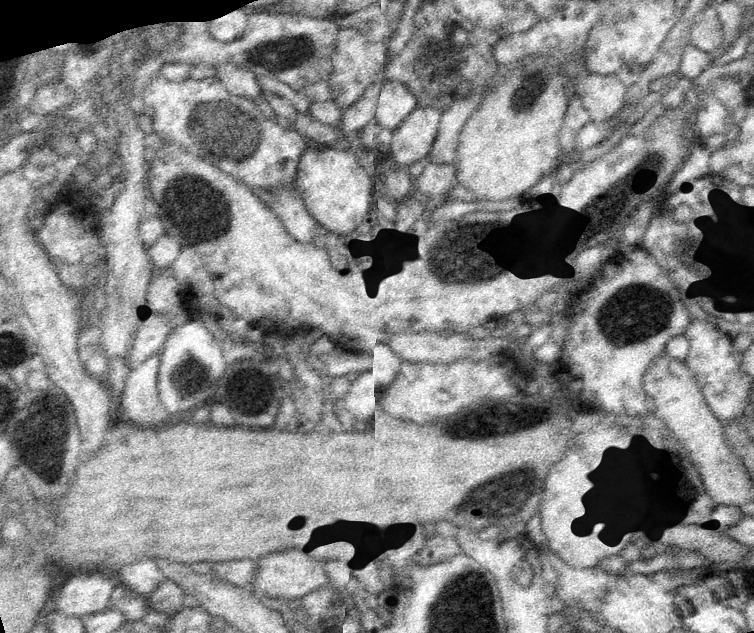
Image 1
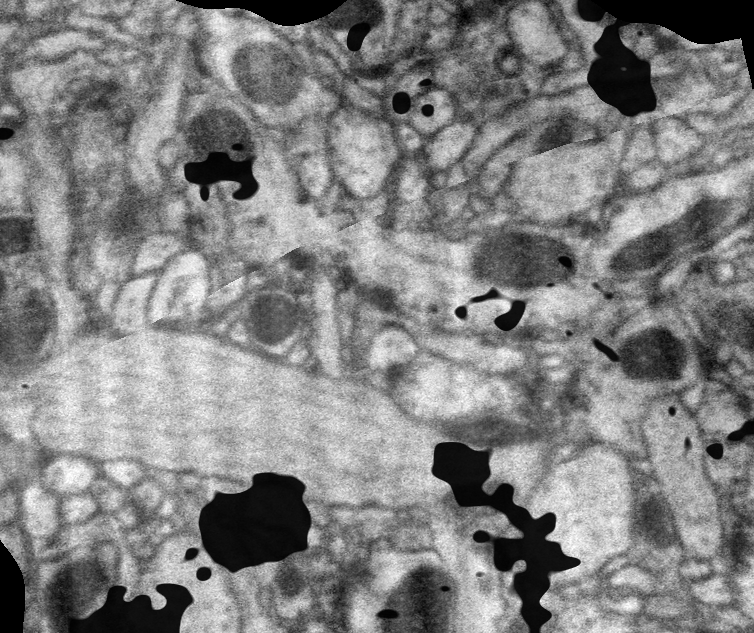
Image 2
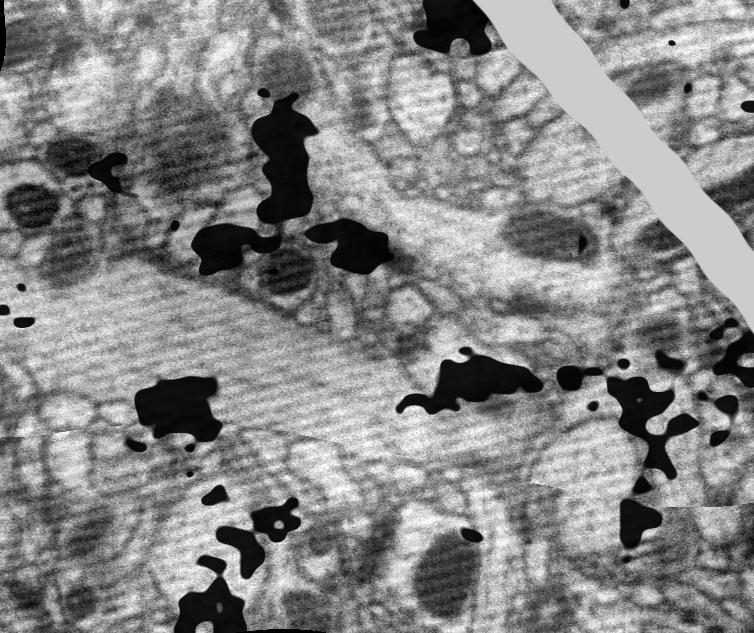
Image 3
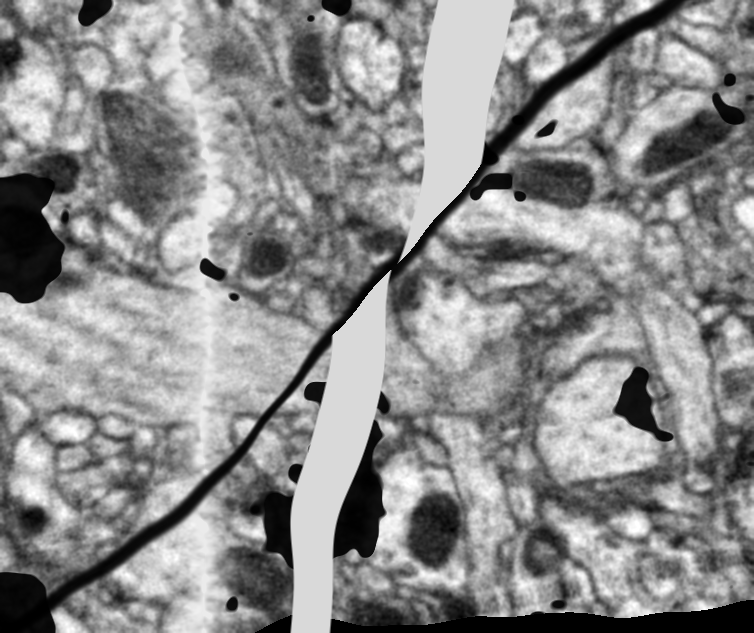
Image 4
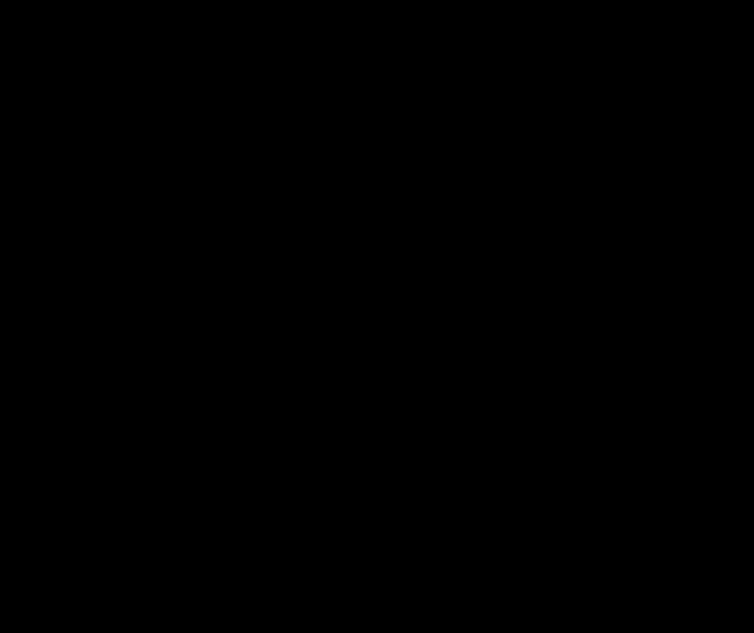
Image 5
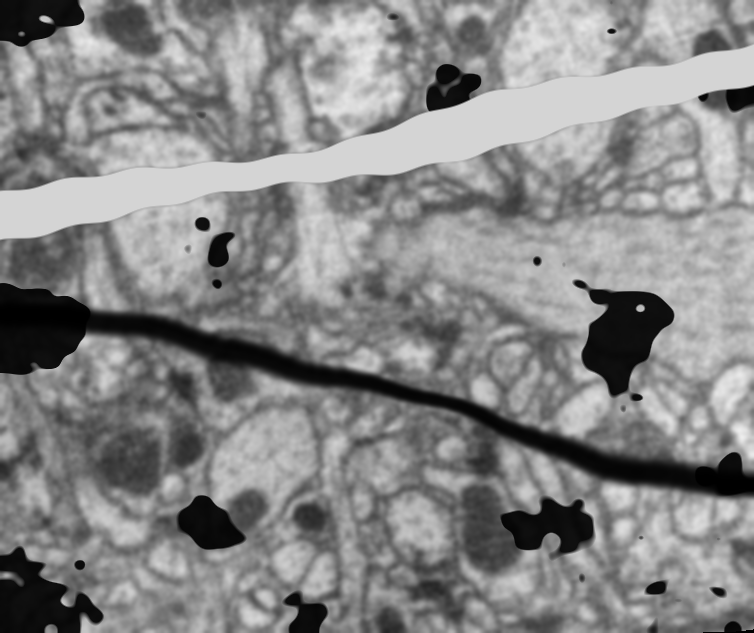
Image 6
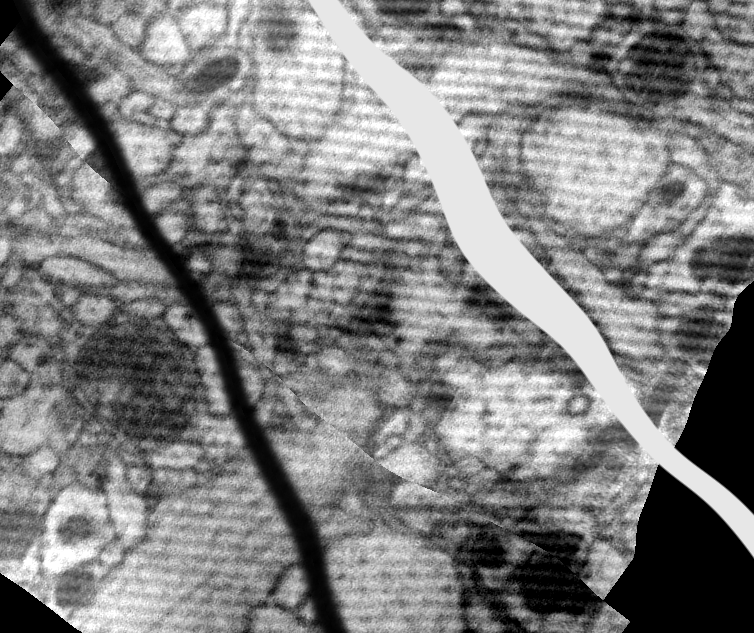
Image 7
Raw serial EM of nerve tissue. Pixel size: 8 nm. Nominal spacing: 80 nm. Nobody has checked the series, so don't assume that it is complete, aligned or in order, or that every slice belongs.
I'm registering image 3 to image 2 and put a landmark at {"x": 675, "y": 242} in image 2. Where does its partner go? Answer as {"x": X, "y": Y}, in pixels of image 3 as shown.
{"x": 731, "y": 200}

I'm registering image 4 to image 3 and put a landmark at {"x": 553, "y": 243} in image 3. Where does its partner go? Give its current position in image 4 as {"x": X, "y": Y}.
{"x": 541, "y": 184}

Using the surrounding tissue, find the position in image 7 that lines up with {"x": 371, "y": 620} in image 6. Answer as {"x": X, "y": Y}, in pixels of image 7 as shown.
{"x": 86, "y": 63}

